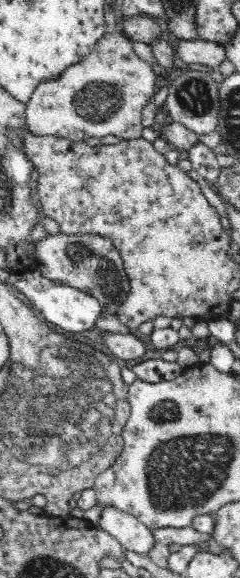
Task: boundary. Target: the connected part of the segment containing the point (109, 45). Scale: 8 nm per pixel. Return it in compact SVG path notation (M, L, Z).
M111 29L98 40L95 49L88 56L67 68L59 76L59 80L47 80L35 88L25 106L25 125L35 137L63 137L75 142L107 136L115 136L121 141L138 140L142 138L144 129L141 124L143 108L153 101L160 83L161 81L157 81L155 68L139 58L132 42L124 34Z

